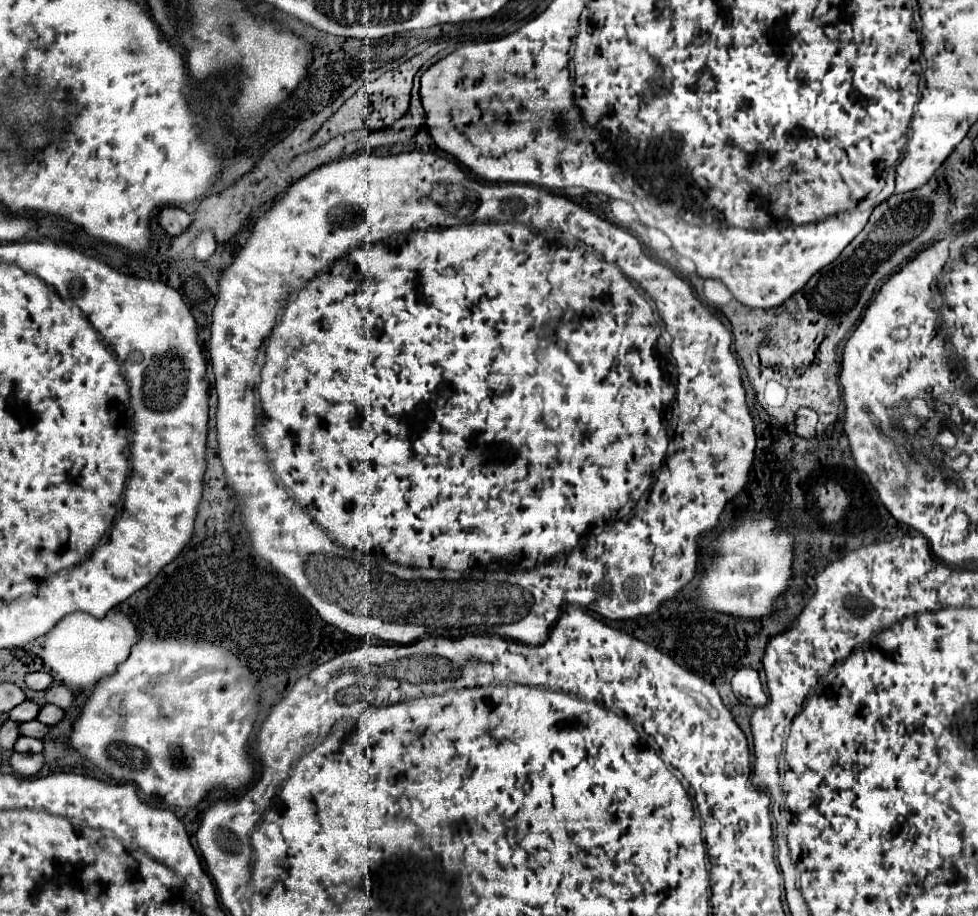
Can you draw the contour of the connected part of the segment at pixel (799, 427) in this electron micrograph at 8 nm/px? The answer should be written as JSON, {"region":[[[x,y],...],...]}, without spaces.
{"region":[[[801,407],[801,409],[797,411],[797,415],[795,415],[795,431],[797,431],[797,435],[801,435],[801,437],[805,437],[805,439],[813,437],[813,435],[815,435],[817,419],[819,419],[819,415],[817,415],[815,409],[811,409],[811,407]]]}

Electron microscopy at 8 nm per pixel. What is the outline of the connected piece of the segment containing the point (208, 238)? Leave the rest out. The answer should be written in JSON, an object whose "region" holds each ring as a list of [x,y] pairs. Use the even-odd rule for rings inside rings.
{"region":[[[201,231],[197,237],[195,237],[195,259],[197,261],[207,261],[213,253],[215,253],[215,239],[213,239],[213,233],[211,231]]]}

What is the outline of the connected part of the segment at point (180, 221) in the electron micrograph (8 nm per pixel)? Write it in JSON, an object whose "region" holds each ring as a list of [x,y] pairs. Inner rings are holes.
{"region":[[[163,209],[159,213],[159,223],[169,235],[181,235],[191,225],[191,215],[187,215],[183,209]]]}

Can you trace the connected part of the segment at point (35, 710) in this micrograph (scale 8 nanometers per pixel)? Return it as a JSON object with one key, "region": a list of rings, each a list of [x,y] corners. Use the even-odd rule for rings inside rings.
{"region":[[[23,701],[21,705],[15,707],[15,711],[9,713],[9,717],[11,717],[13,721],[17,721],[17,723],[25,723],[25,721],[37,719],[39,711],[41,711],[41,707],[39,707],[37,703],[33,703],[33,701]]]}

